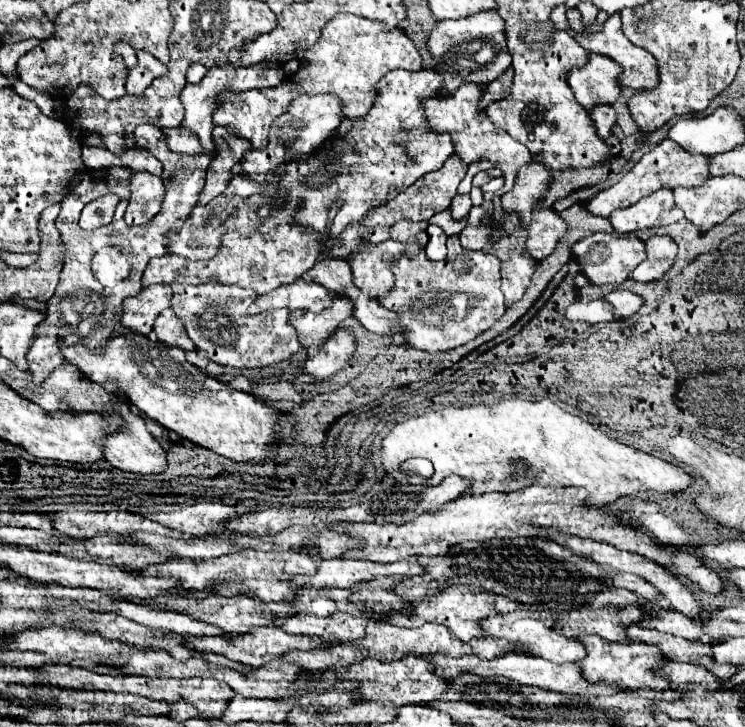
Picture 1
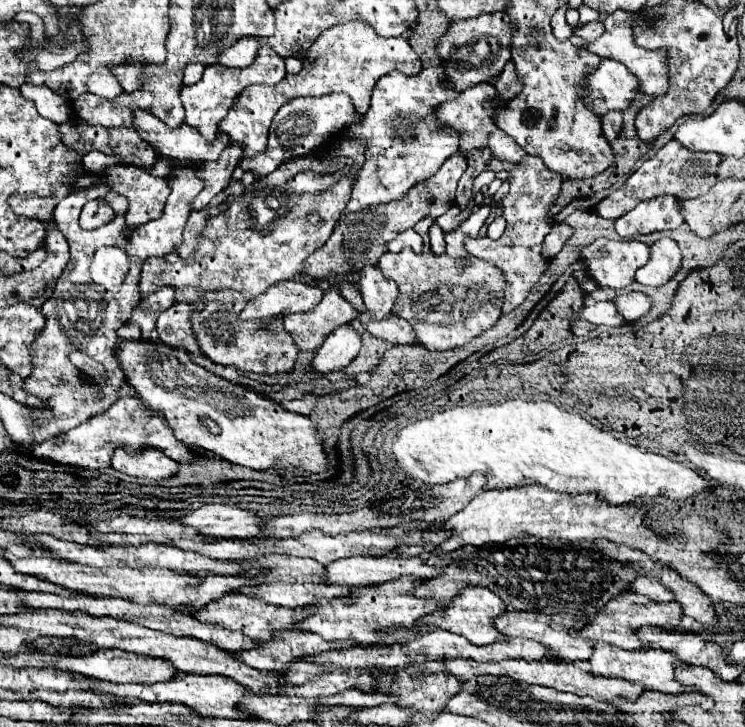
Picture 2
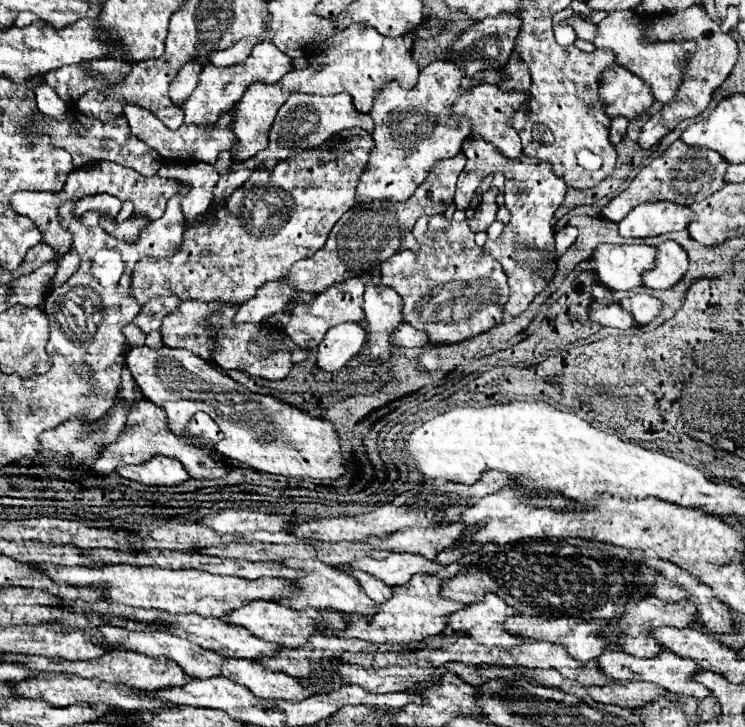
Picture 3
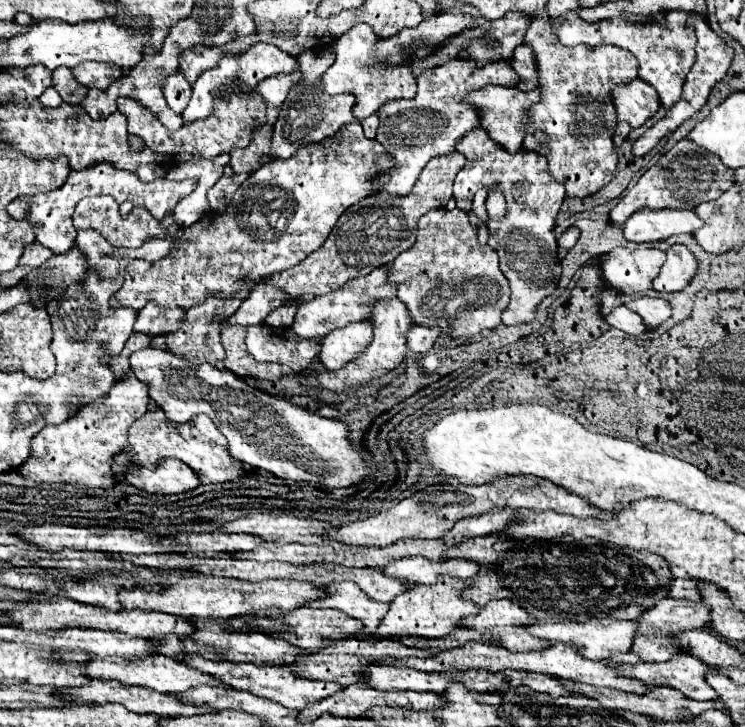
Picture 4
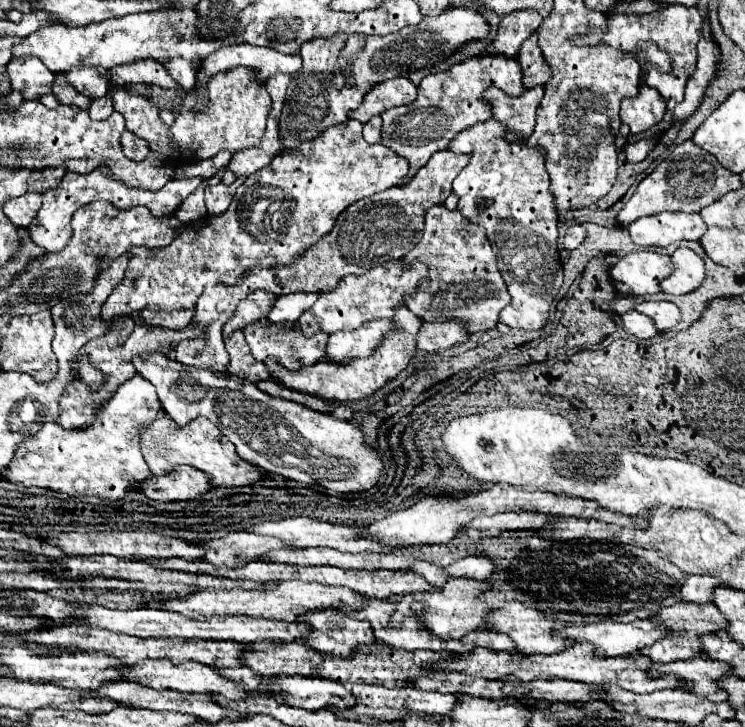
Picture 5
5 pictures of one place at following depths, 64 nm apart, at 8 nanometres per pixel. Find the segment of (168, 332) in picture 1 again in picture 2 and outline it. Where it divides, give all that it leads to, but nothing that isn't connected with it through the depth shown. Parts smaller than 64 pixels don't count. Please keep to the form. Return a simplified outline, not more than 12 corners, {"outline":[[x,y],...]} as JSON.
{"outline":[[170,306],[158,316],[164,344],[200,354],[192,336],[192,306]]}

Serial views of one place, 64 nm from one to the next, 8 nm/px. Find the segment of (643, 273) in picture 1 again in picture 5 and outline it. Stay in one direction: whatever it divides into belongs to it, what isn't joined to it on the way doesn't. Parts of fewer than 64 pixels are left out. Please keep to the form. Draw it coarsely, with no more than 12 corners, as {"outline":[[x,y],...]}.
{"outline":[[690,248],[674,250],[668,294],[686,294],[704,280],[704,262]]}

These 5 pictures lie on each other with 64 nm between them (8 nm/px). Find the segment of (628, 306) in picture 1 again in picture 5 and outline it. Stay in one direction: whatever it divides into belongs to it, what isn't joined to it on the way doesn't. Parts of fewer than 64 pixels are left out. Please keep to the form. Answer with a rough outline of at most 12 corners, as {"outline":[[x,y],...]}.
{"outline":[[640,302],[636,312],[646,314],[658,330],[680,320],[676,304]]}

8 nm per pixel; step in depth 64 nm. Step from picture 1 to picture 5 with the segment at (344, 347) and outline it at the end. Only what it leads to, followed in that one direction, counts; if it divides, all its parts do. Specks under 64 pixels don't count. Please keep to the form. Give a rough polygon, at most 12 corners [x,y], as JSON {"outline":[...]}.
{"outline":[[372,320],[356,330],[334,332],[326,358],[344,364],[374,350],[390,322]]}

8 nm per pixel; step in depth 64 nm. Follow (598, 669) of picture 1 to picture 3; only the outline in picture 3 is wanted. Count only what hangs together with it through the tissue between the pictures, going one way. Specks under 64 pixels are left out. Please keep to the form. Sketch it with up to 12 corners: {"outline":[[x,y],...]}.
{"outline":[[604,648],[598,668],[614,680],[646,680],[676,696],[710,694],[700,666],[668,650],[636,658]]}

